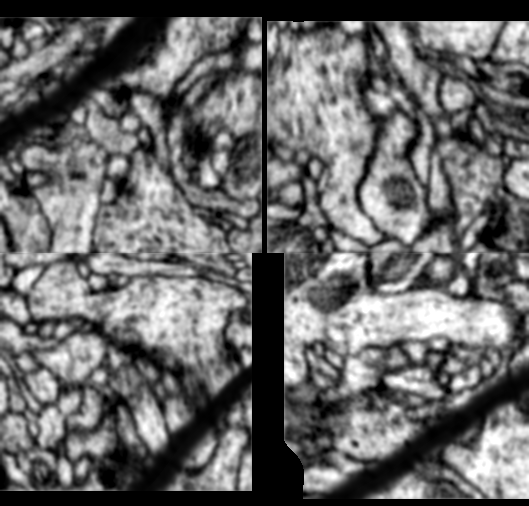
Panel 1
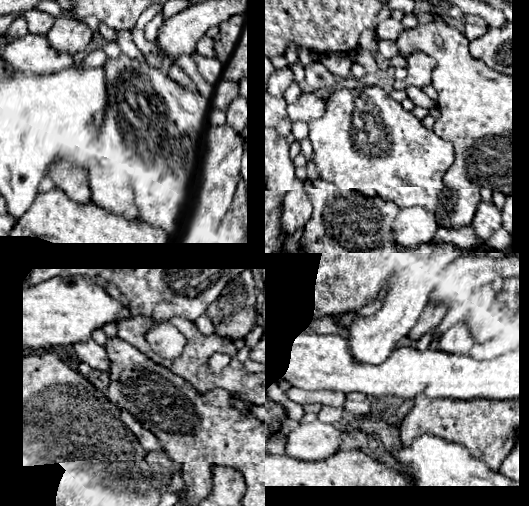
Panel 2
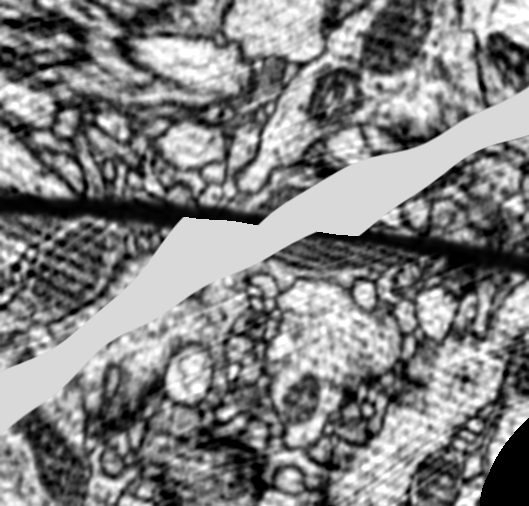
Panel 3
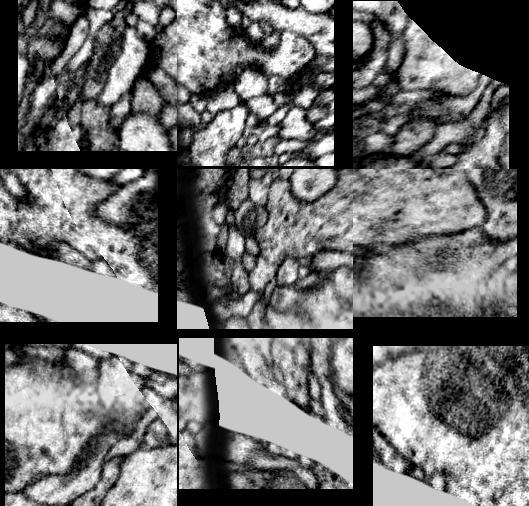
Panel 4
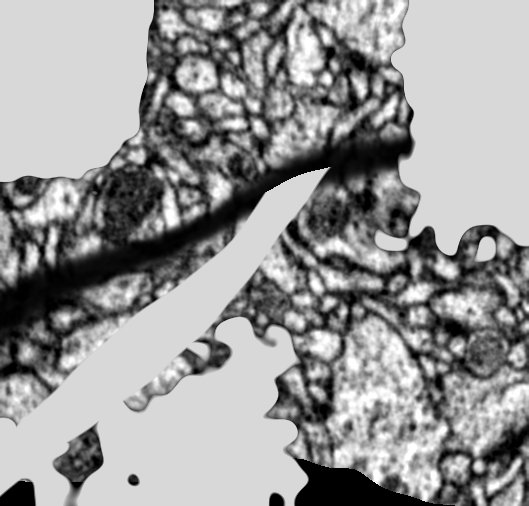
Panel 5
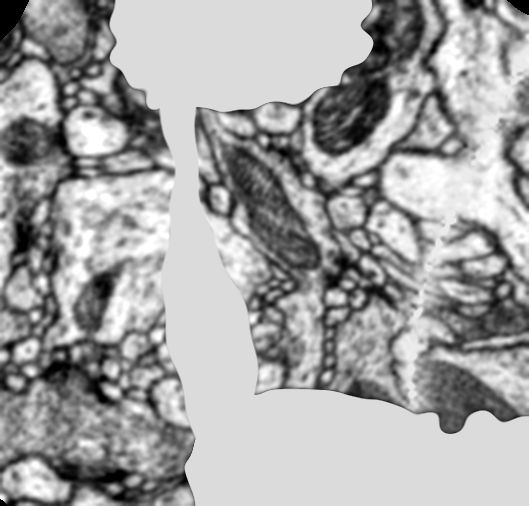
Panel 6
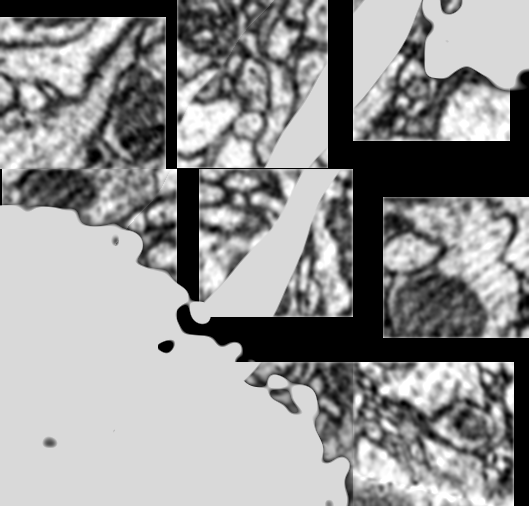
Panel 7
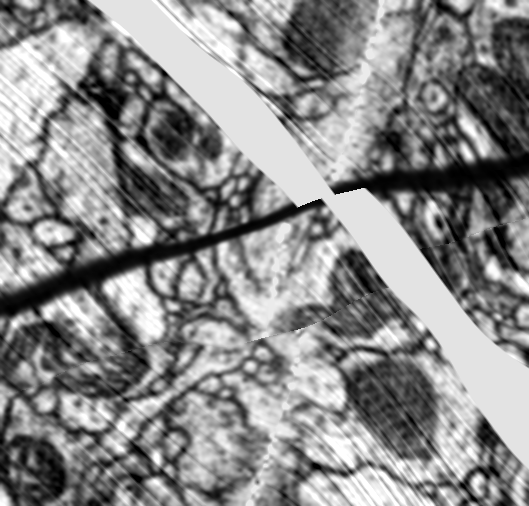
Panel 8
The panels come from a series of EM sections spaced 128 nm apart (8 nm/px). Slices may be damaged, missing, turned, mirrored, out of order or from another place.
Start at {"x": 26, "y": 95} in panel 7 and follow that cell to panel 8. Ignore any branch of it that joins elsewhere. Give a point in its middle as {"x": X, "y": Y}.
{"x": 51, "y": 233}

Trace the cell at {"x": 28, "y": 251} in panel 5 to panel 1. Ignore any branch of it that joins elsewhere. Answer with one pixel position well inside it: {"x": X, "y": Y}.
{"x": 364, "y": 375}

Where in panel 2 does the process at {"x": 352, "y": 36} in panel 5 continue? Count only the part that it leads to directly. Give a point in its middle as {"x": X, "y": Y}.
{"x": 479, "y": 105}

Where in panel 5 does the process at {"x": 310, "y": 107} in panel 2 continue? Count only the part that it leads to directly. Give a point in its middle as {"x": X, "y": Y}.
{"x": 253, "y": 53}

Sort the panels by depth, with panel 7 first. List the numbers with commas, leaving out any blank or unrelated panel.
7, 8, 2, 6, 3, 4, 1, 5

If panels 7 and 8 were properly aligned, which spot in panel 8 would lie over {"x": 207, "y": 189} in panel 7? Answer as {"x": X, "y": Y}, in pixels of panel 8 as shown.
{"x": 202, "y": 278}

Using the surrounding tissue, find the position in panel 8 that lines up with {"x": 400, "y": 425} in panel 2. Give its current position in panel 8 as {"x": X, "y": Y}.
{"x": 54, "y": 62}

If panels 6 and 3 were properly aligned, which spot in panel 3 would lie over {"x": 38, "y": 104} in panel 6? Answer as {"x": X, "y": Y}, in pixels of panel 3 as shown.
{"x": 487, "y": 318}

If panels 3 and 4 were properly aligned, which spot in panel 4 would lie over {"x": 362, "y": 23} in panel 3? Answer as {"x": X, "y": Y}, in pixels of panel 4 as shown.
{"x": 50, "y": 470}

